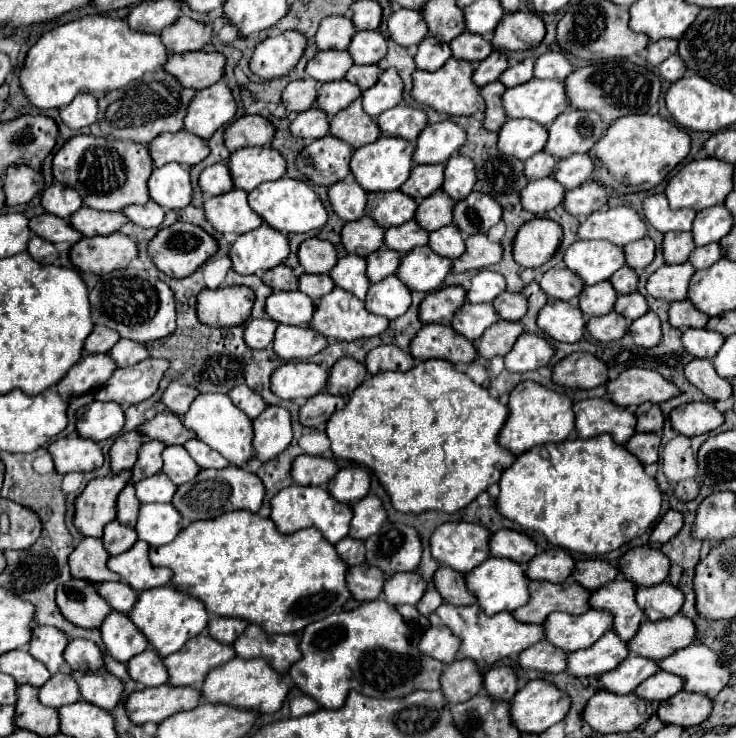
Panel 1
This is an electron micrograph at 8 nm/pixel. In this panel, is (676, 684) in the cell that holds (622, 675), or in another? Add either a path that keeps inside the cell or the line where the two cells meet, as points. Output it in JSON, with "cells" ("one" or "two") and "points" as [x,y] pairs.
{"cells":"two","points":[[632,694],[632,691],[642,681],[645,681],[659,670]]}

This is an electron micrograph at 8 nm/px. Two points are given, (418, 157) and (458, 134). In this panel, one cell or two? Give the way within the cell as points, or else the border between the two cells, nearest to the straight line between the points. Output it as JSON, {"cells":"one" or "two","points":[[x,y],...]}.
{"cells":"one","points":[[430,155]]}

